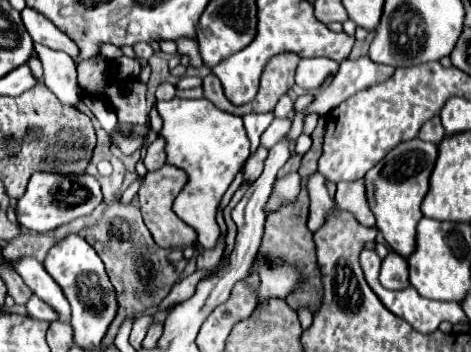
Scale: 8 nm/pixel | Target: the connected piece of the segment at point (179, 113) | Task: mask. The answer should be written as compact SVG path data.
M172 99L158 101L156 109L162 117L162 129L158 137L166 141L166 163L174 165L188 175L188 183L174 199L172 211L188 223L204 249L212 249L218 239L216 211L220 201L250 157L250 141L242 125L242 117L224 113L208 99Z

